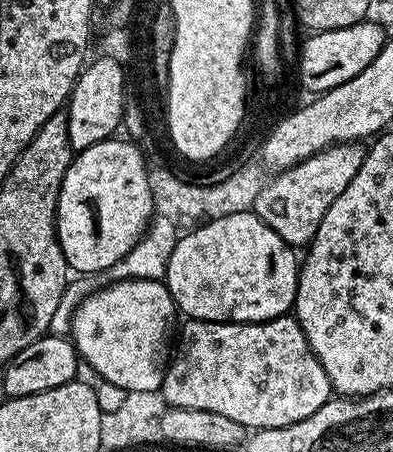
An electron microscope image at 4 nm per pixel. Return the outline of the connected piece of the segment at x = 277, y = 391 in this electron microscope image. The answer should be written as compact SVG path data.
M283 316L273 318L267 322L199 322L197 320L186 320L183 321L183 323L182 339L180 339L179 342L177 339L176 353L166 367L166 375L162 381L160 391L160 398L166 401L165 405L167 407L200 408L204 412L217 412L219 416L228 416L232 420L236 420L236 424L255 431L296 424L300 420L312 416L312 412L316 412L316 408L320 408L325 402L330 401L332 391L330 389L330 381L328 380L328 372L324 372L320 360L316 360L316 356L304 336L304 332L300 328L297 318L293 316Z

